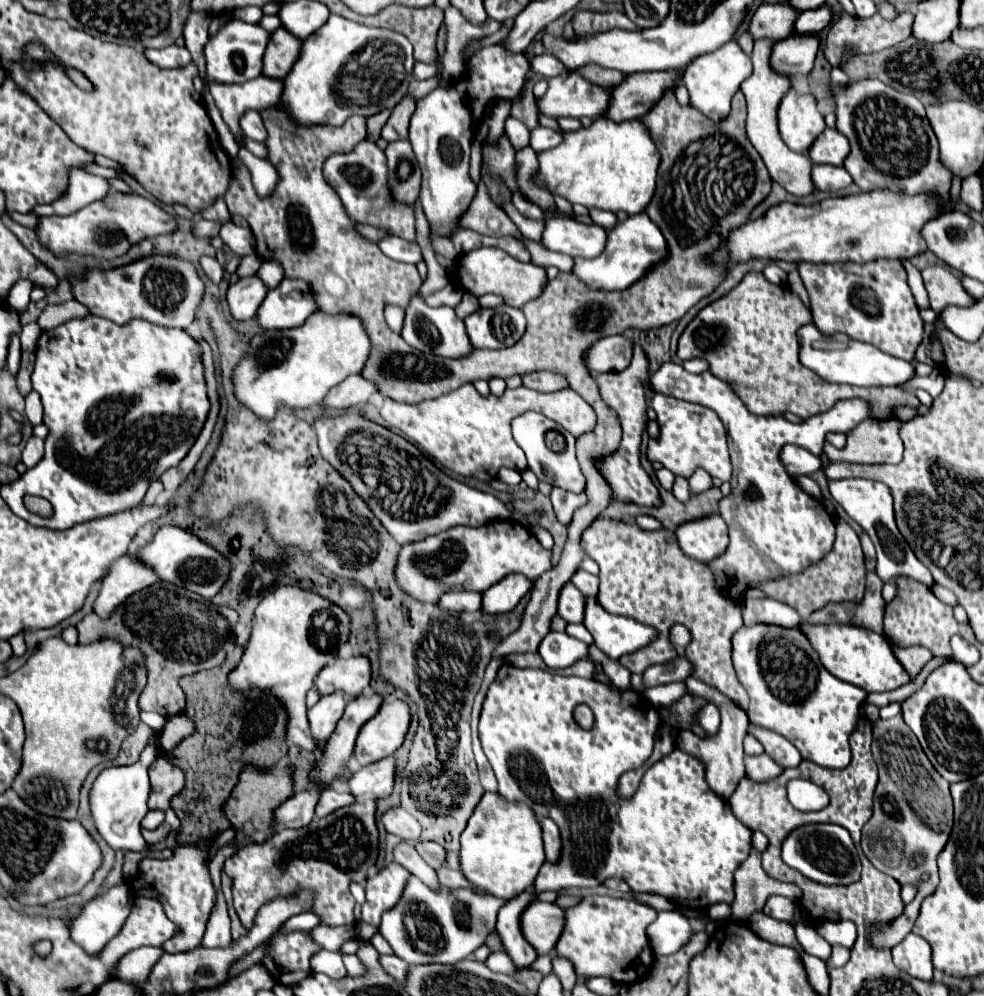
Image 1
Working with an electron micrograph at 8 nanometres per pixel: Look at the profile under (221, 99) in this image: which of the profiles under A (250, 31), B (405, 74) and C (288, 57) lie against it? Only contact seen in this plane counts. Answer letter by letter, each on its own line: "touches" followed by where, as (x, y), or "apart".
A: touches (235, 83)
B: touches (280, 92)
C: touches (271, 78)

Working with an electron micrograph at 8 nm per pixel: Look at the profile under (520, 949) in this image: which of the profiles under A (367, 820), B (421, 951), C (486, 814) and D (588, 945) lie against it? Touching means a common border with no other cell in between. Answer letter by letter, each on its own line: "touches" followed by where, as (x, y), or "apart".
A: apart
B: touches (497, 914)
C: touches (518, 893)
D: apart

